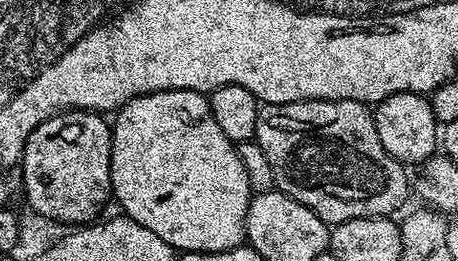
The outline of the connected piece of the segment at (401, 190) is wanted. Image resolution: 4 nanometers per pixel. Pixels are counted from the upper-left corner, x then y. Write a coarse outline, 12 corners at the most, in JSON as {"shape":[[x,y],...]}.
{"shape":[[260,105],[276,187],[325,223],[385,218],[404,163],[374,113]]}

